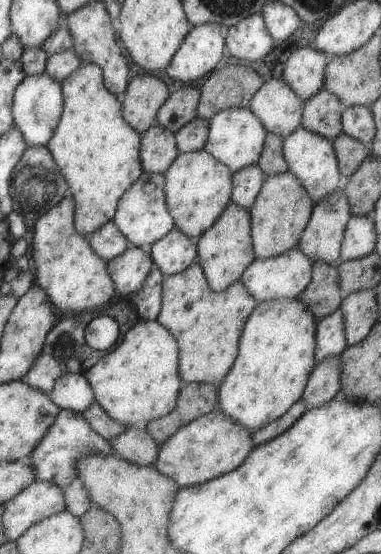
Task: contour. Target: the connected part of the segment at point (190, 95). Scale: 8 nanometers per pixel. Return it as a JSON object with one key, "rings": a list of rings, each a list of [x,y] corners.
{"rings":[[[181,86],[169,95],[159,108],[156,124],[176,133],[182,126],[198,116],[196,113],[200,101],[200,90],[195,86]]]}

